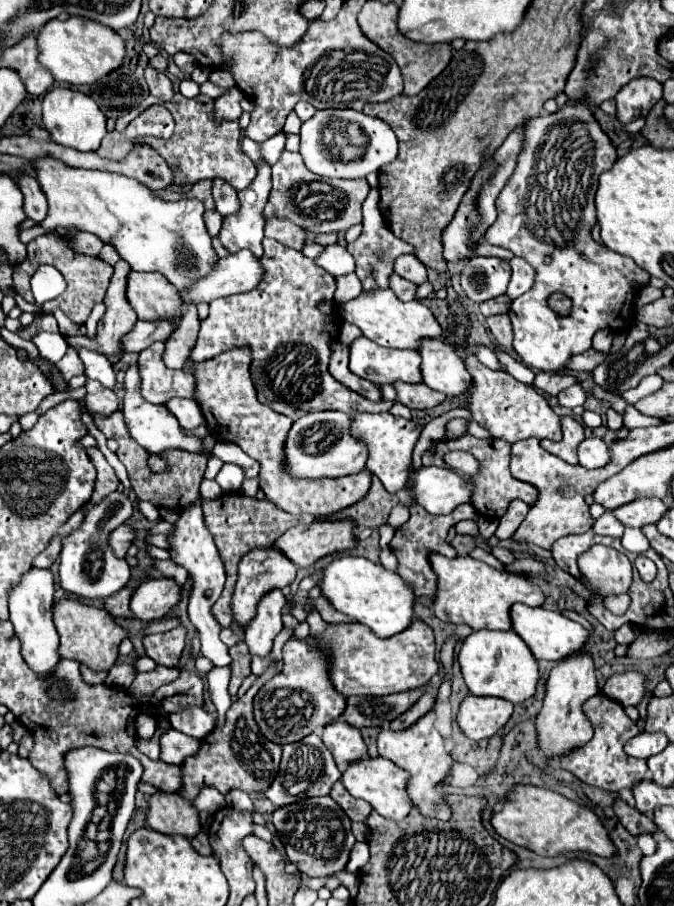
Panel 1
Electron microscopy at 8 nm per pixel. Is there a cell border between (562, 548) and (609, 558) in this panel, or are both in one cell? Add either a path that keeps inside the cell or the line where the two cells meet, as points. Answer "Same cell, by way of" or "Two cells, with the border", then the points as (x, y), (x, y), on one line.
Two cells, with the border (579, 579), (580, 571), (578, 570), (577, 557), (580, 554), (586, 552), (586, 550), (589, 550), (593, 545), (604, 543)

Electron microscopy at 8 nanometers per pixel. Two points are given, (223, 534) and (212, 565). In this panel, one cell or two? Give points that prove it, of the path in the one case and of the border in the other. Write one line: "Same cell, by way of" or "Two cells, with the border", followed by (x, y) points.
Two cells, with the border (201, 501), (206, 528), (214, 537), (214, 542), (224, 563), (226, 573), (223, 592), (211, 607), (216, 622), (218, 622), (219, 627), (223, 627)

